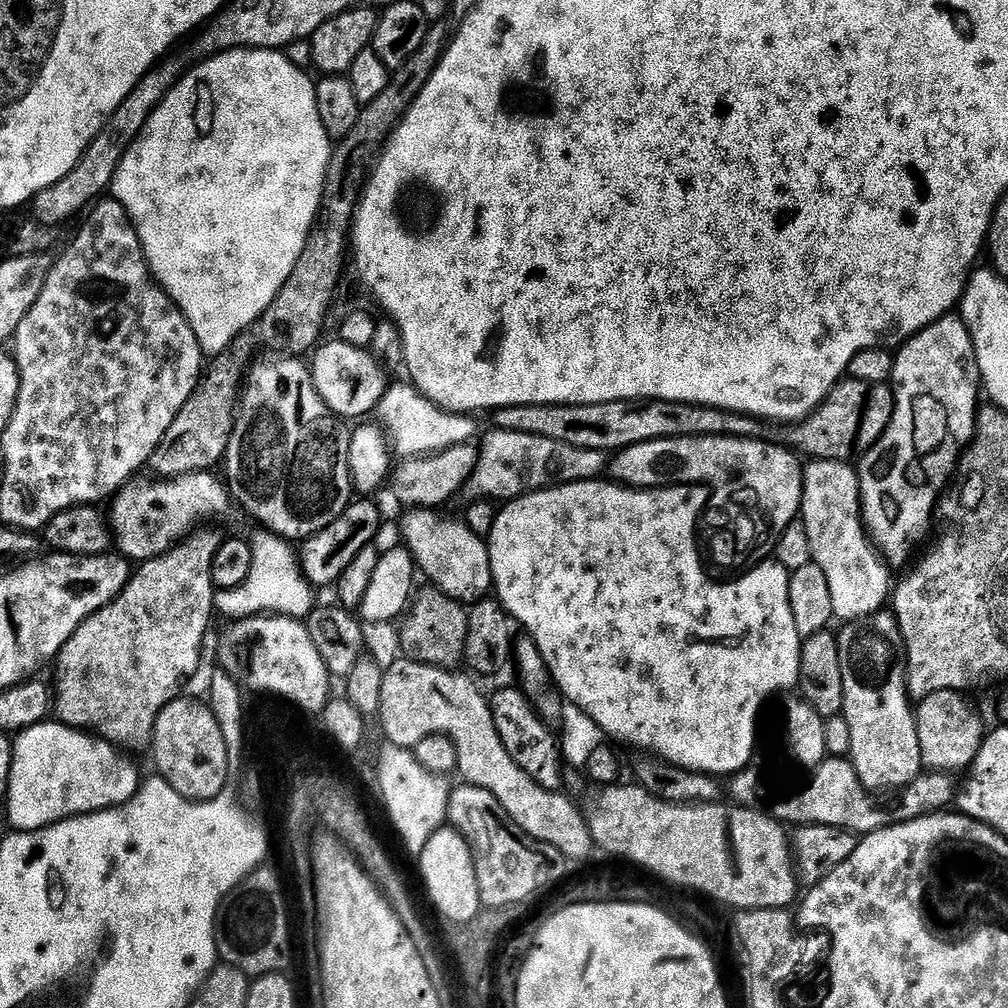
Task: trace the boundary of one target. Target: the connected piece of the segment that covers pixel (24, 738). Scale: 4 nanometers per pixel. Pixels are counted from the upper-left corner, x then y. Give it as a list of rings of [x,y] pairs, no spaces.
[[[46,720],[39,724],[33,724],[29,728],[25,728],[17,733],[17,740],[13,741],[12,744],[12,762],[11,762],[11,772],[8,775],[8,791],[5,792],[4,796],[6,799],[6,810],[8,812],[9,822],[16,826],[17,831],[35,833],[43,831],[44,829],[53,826],[53,824],[59,824],[63,820],[75,819],[78,816],[93,815],[95,812],[111,811],[116,810],[128,805],[132,799],[137,796],[140,789],[140,777],[134,770],[130,770],[130,764],[126,760],[119,758],[119,751],[107,740],[100,738],[92,740],[89,742],[87,733],[80,731],[79,729],[74,729],[68,725],[61,724],[56,720]]]

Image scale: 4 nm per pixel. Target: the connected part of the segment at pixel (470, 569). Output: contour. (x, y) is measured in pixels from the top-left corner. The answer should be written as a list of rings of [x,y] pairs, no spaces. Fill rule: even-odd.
[[[408,510],[400,520],[403,543],[412,559],[448,599],[465,606],[482,601],[493,591],[488,542],[463,519],[443,520],[436,510]]]

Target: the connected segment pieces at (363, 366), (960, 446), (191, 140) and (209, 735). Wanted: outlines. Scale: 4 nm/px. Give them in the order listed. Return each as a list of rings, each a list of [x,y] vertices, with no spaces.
[[[343,342],[335,343],[326,346],[324,344],[315,353],[316,361],[311,361],[311,377],[316,391],[334,417],[364,416],[372,411],[375,413],[384,399],[384,393],[390,387],[390,381],[380,369],[381,361],[371,351]]]
[[[956,314],[946,315],[903,345],[895,353],[890,384],[896,387],[892,421],[881,434],[880,441],[865,454],[864,461],[858,464],[858,475],[860,510],[865,529],[881,557],[896,569],[911,558],[912,547],[916,544],[916,532],[924,532],[934,524],[938,501],[933,496],[926,496],[926,476],[936,476],[930,480],[951,481],[960,457],[976,433],[976,414],[982,407],[982,381],[974,342],[963,319]]]
[[[235,50],[216,54],[201,68],[186,75],[157,105],[145,122],[143,132],[135,139],[117,168],[116,177],[110,187],[111,195],[124,208],[124,213],[136,229],[148,270],[153,280],[172,299],[200,343],[200,349],[209,357],[216,357],[226,351],[236,338],[244,335],[253,324],[264,316],[264,311],[276,301],[278,294],[292,274],[299,261],[308,236],[321,215],[324,185],[327,182],[328,163],[331,162],[334,144],[328,139],[318,114],[316,84],[309,73],[293,66],[283,51]]]
[[[184,699],[173,700],[158,714],[150,752],[156,755],[156,768],[160,771],[157,773],[182,798],[193,802],[211,802],[226,786],[226,742],[209,705],[204,702],[191,704]]]

